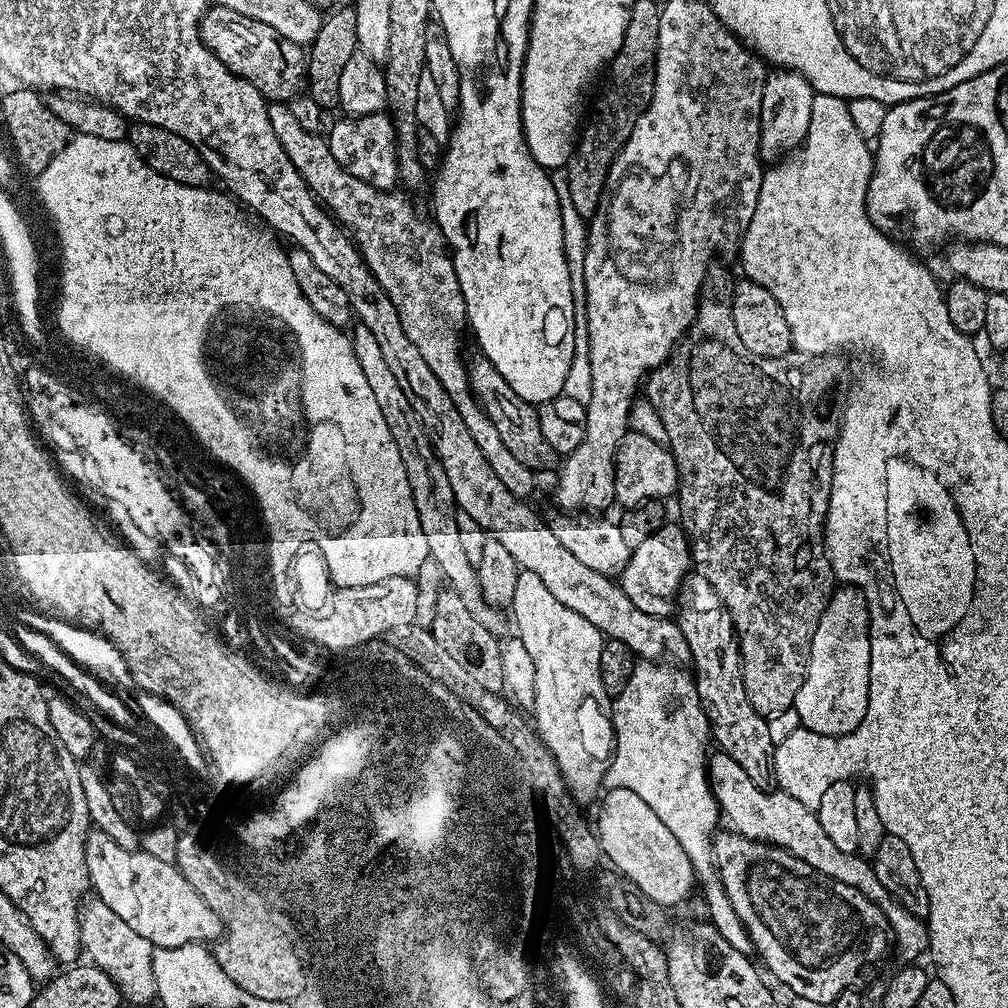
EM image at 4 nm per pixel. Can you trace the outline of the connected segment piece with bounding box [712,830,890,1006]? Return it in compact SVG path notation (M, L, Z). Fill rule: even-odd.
M735 830L727 831L717 831L712 837L716 869L730 898L730 906L734 906L738 918L742 918L759 959L764 959L763 967L768 967L789 988L793 997L810 998L811 1001L831 1006L835 1005L842 990L863 989L863 984L883 962L888 948L890 952L890 929L883 907L858 890L846 886L846 882L838 882L794 858L794 854L785 848L773 848L761 840L741 836Z

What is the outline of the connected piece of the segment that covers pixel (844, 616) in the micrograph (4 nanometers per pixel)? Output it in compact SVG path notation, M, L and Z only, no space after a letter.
M840 586L832 593L832 597L828 600L826 610L822 614L822 618L818 622L818 630L814 630L814 642L810 646L810 658L808 659L808 669L806 670L806 678L802 682L802 686L796 695L794 705L794 713L798 719L799 727L808 728L814 734L826 734L827 736L845 736L852 733L854 729L860 725L862 718L866 718L866 706L870 698L870 634L868 633L868 610L869 606L864 597L864 593L855 586Z

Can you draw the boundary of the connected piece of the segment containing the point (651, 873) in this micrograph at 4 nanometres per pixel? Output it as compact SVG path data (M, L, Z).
M608 788L601 797L596 833L601 853L651 903L662 908L684 901L696 888L693 866L678 838L634 790Z

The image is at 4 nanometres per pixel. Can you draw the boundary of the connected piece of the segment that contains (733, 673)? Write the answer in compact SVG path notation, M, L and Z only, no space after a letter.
M699 574L684 577L684 585L678 597L678 623L686 638L686 646L690 646L690 668L696 671L694 679L698 698L704 707L715 747L734 758L734 762L746 770L750 782L765 790L771 789L774 784L774 739L768 729L769 721L760 716L746 698L740 669L740 642L736 638L736 628L732 625L732 615L706 577Z

